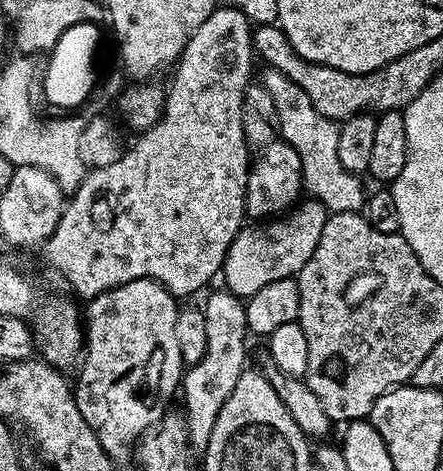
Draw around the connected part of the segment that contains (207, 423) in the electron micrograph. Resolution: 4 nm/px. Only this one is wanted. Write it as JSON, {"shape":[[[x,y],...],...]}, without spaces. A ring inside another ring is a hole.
{"shape":[[[227,288],[214,291],[205,300],[202,313],[206,324],[206,352],[202,360],[191,363],[185,369],[182,379],[182,410],[188,423],[188,444],[196,452],[202,452],[210,444],[214,420],[218,420],[222,404],[226,404],[230,392],[234,392],[234,384],[238,384],[238,376],[242,376],[246,368],[247,362],[244,361],[248,358],[248,350],[244,347],[244,337],[250,334],[244,302]]]}

